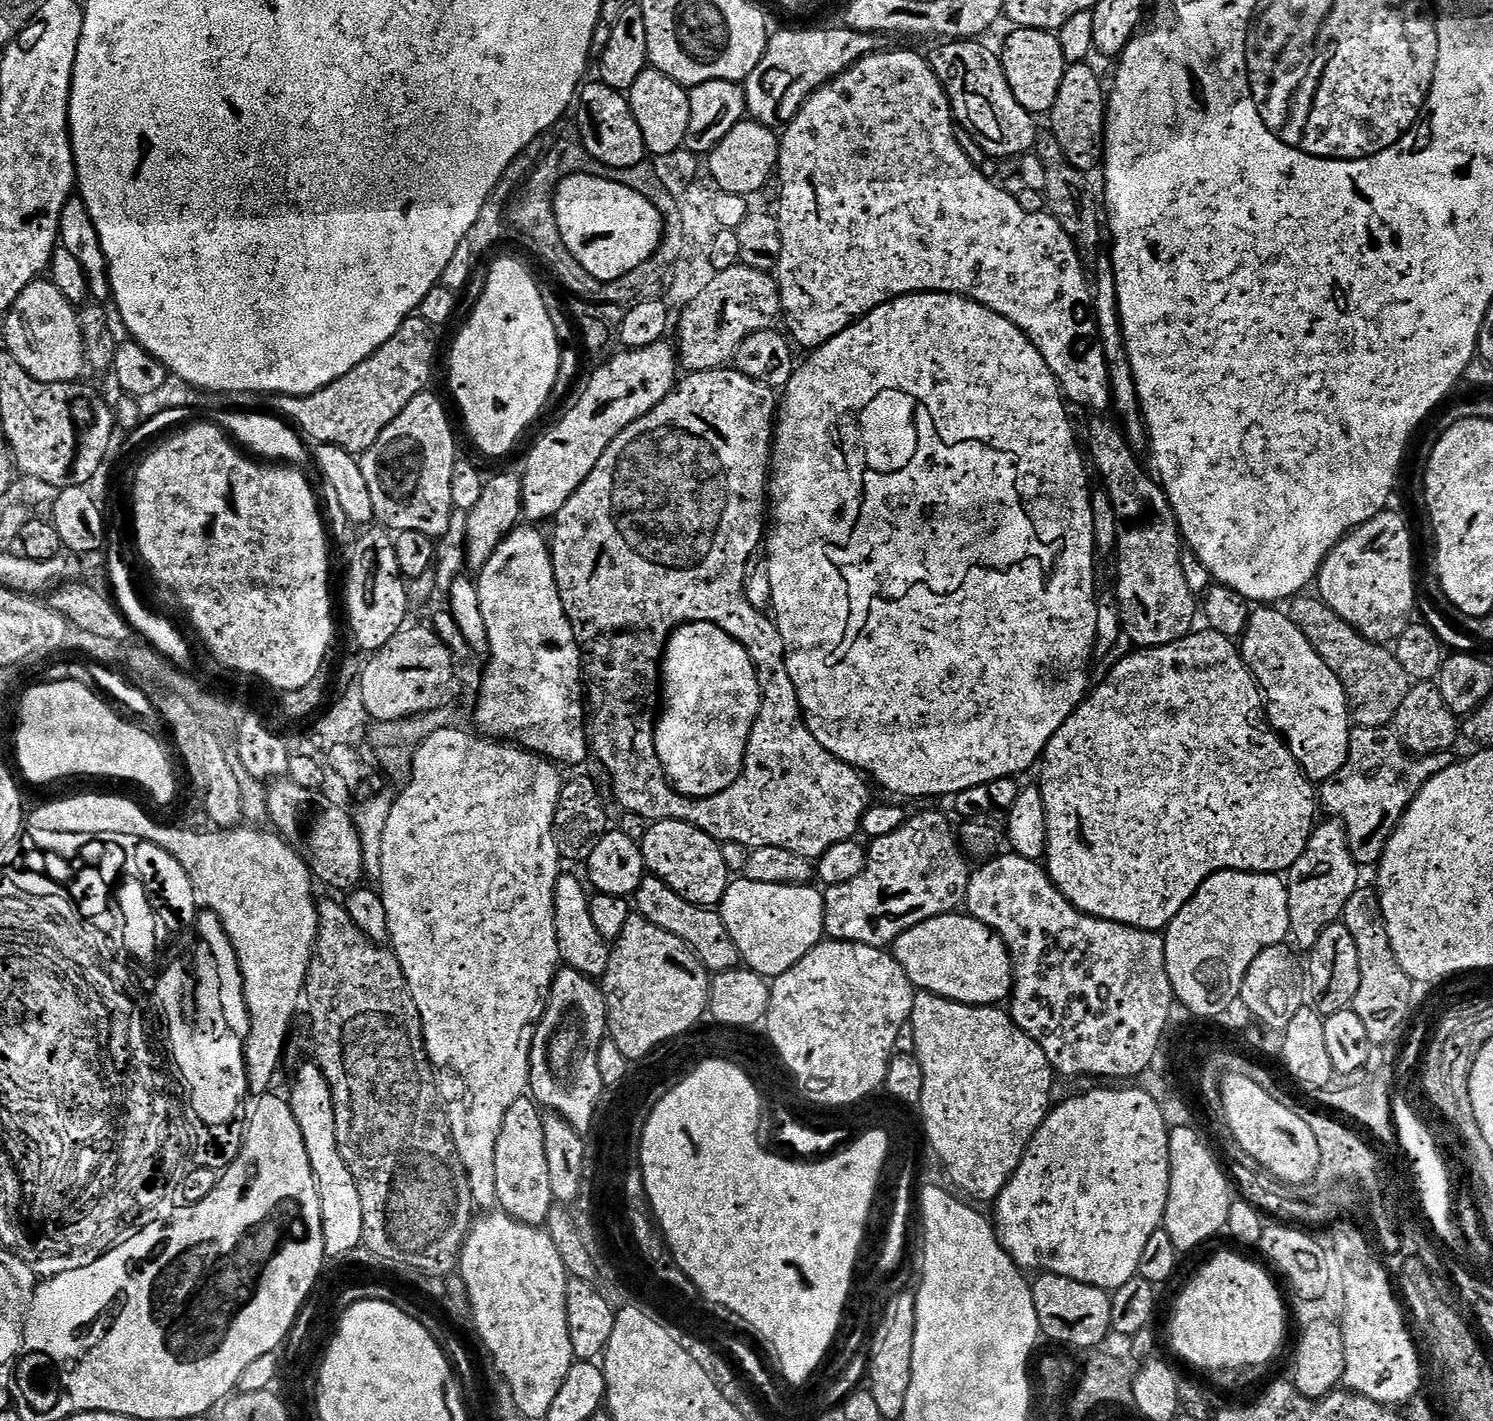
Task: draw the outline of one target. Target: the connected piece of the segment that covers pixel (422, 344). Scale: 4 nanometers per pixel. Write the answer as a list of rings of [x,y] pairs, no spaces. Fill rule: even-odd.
[[[409,315],[399,321],[396,333],[386,343],[367,353],[363,360],[356,361],[356,365],[342,374],[342,378],[308,396],[277,395],[275,411],[291,421],[309,441],[333,444],[347,452],[363,454],[370,450],[370,446],[374,446],[374,442],[378,442],[378,434],[382,434],[382,430],[386,430],[386,426],[390,426],[390,422],[394,422],[394,418],[398,418],[398,414],[406,410],[408,403],[431,385],[428,383],[432,380],[432,363],[436,360],[436,344],[432,341],[432,335],[434,329],[431,324],[421,320],[419,315]]]

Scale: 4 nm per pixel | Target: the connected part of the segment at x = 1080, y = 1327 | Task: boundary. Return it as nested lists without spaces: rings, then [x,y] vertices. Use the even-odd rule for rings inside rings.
[[[1040,1274],[1031,1281],[1032,1285],[1032,1297],[1034,1298],[1034,1310],[1038,1314],[1038,1322],[1040,1323],[1040,1331],[1045,1337],[1049,1336],[1056,1344],[1069,1344],[1072,1348],[1092,1348],[1088,1350],[1096,1350],[1101,1347],[1100,1344],[1107,1336],[1110,1336],[1112,1332],[1112,1296],[1109,1295],[1105,1289],[1095,1288],[1089,1284],[1083,1284],[1082,1282],[1074,1282],[1070,1278],[1062,1278],[1061,1276],[1049,1276],[1047,1274]]]

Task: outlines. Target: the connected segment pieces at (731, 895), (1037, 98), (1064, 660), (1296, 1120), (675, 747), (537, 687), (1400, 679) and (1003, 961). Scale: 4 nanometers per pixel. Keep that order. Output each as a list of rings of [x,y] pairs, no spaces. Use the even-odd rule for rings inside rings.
[[[736,878],[729,883],[724,899],[718,905],[718,911],[726,922],[726,930],[730,930],[730,938],[734,938],[734,946],[738,946],[741,961],[765,978],[775,978],[790,970],[790,966],[799,962],[826,936],[824,894],[819,887],[812,884],[771,884]]]
[[[1016,28],[1004,44],[1002,63],[1006,82],[1010,82],[1010,90],[1014,90],[1014,98],[1018,98],[1023,108],[1033,114],[1051,113],[1066,67],[1059,35],[1044,32],[1041,28]]]
[[[915,292],[915,293],[914,293],[914,294],[910,294],[910,295],[909,295],[909,296],[899,296],[899,297],[898,297],[898,299],[897,299],[897,300],[888,300],[888,301],[886,301],[886,302],[885,302],[885,303],[884,303],[884,304],[883,304],[883,305],[882,305],[882,306],[878,306],[878,307],[877,307],[877,308],[876,308],[876,309],[874,309],[874,310],[873,310],[873,312],[869,312],[869,313],[868,313],[868,315],[867,315],[867,316],[861,316],[861,317],[860,317],[860,319],[859,319],[859,320],[857,320],[857,321],[856,321],[856,323],[854,323],[854,324],[852,324],[852,325],[850,325],[850,326],[849,326],[849,328],[847,328],[847,329],[846,329],[846,330],[842,330],[842,334],[838,334],[838,335],[837,335],[837,336],[836,336],[836,337],[834,337],[834,338],[833,338],[833,340],[831,340],[831,341],[830,341],[830,342],[826,342],[826,343],[825,343],[825,344],[824,344],[824,345],[822,345],[822,346],[821,346],[821,347],[820,347],[820,348],[817,348],[817,349],[815,349],[815,351],[813,351],[813,352],[812,352],[812,353],[811,353],[811,355],[809,355],[809,356],[812,356],[812,357],[810,357],[810,358],[809,358],[809,360],[808,360],[808,361],[806,361],[806,362],[805,362],[805,364],[804,364],[804,365],[802,365],[802,363],[801,363],[801,364],[800,364],[800,365],[799,365],[799,367],[797,367],[797,368],[796,368],[796,369],[795,369],[795,372],[794,372],[794,374],[793,374],[793,376],[792,376],[792,377],[791,377],[791,378],[790,378],[790,380],[789,380],[789,382],[788,382],[788,384],[787,384],[787,385],[785,385],[785,386],[784,386],[784,387],[783,387],[783,389],[782,389],[782,399],[781,399],[781,400],[780,400],[780,401],[779,401],[779,404],[778,404],[778,415],[777,415],[777,417],[776,417],[776,419],[775,419],[775,421],[774,421],[774,439],[773,439],[773,442],[772,442],[772,459],[771,459],[771,461],[770,461],[770,479],[769,479],[769,481],[768,481],[768,494],[769,494],[769,497],[770,497],[770,520],[771,520],[771,524],[770,524],[770,527],[769,527],[769,528],[768,528],[768,529],[767,529],[767,532],[766,532],[766,548],[767,548],[767,544],[768,544],[768,588],[769,588],[769,590],[770,590],[770,591],[772,591],[772,608],[773,608],[773,610],[772,610],[772,609],[771,609],[771,611],[772,611],[772,612],[773,612],[773,613],[774,613],[774,619],[775,619],[775,622],[776,622],[776,625],[777,625],[777,626],[778,626],[778,630],[779,630],[779,631],[780,631],[780,633],[781,633],[781,634],[782,634],[782,642],[783,642],[783,643],[784,643],[784,649],[785,649],[785,650],[786,650],[786,670],[790,670],[790,682],[794,682],[794,690],[795,690],[795,691],[796,691],[796,693],[797,693],[797,694],[798,694],[798,702],[799,702],[799,703],[800,703],[800,708],[801,708],[801,709],[802,709],[802,710],[803,710],[803,711],[804,711],[804,720],[805,720],[805,722],[806,722],[806,723],[808,723],[808,729],[809,729],[809,730],[810,730],[810,734],[814,734],[814,738],[818,738],[818,742],[822,742],[822,746],[823,746],[823,747],[824,747],[824,749],[825,749],[825,750],[827,750],[827,752],[829,752],[829,753],[830,753],[830,754],[834,754],[834,755],[835,755],[835,756],[837,756],[837,758],[838,758],[838,759],[839,759],[839,760],[840,760],[840,761],[841,761],[841,762],[843,762],[843,764],[849,764],[849,765],[850,765],[850,767],[852,767],[852,768],[855,768],[855,769],[857,769],[857,770],[859,770],[859,771],[860,771],[860,772],[861,772],[861,773],[863,773],[863,775],[864,775],[864,776],[865,776],[865,777],[868,777],[868,778],[871,778],[871,779],[872,779],[872,780],[873,780],[873,781],[875,781],[875,780],[874,780],[874,779],[876,779],[876,780],[877,780],[877,782],[878,782],[878,783],[880,783],[880,784],[881,784],[881,786],[882,786],[882,787],[884,787],[884,788],[885,788],[885,790],[886,790],[886,791],[888,791],[888,792],[897,792],[897,794],[898,794],[898,795],[900,795],[900,796],[948,796],[948,798],[952,798],[952,797],[955,797],[955,795],[956,795],[956,793],[958,793],[958,792],[965,792],[965,791],[966,791],[966,790],[970,790],[970,789],[971,789],[971,788],[973,788],[973,787],[974,787],[974,786],[978,786],[978,785],[979,785],[979,784],[989,784],[989,783],[990,783],[990,782],[994,782],[994,781],[995,781],[995,780],[997,780],[997,779],[998,779],[998,778],[1002,778],[1002,777],[1003,777],[1003,776],[1011,776],[1011,777],[1015,777],[1015,776],[1016,776],[1016,775],[1017,775],[1017,773],[1016,773],[1016,772],[1024,772],[1024,771],[1026,771],[1026,770],[1027,770],[1027,768],[1028,768],[1028,767],[1030,767],[1030,766],[1031,766],[1031,764],[1032,764],[1032,763],[1033,763],[1033,764],[1032,764],[1032,767],[1033,767],[1033,765],[1035,765],[1035,764],[1036,764],[1036,763],[1037,763],[1037,761],[1039,761],[1039,760],[1040,760],[1040,759],[1041,759],[1041,756],[1042,756],[1042,753],[1043,753],[1043,750],[1044,750],[1044,748],[1045,748],[1045,747],[1046,747],[1046,746],[1047,746],[1047,744],[1048,744],[1048,743],[1049,743],[1049,742],[1050,742],[1050,738],[1051,738],[1051,737],[1052,737],[1052,736],[1053,736],[1053,734],[1054,734],[1054,733],[1055,733],[1055,732],[1057,732],[1057,731],[1058,731],[1058,729],[1060,729],[1060,727],[1061,727],[1061,726],[1062,726],[1062,725],[1064,725],[1064,724],[1065,724],[1065,722],[1066,722],[1066,721],[1068,721],[1068,720],[1069,720],[1069,719],[1070,719],[1070,718],[1071,718],[1071,716],[1072,716],[1072,715],[1073,715],[1073,714],[1075,714],[1075,713],[1076,713],[1076,709],[1077,709],[1077,708],[1079,708],[1079,707],[1080,707],[1080,705],[1081,705],[1081,704],[1083,704],[1083,703],[1084,703],[1084,701],[1085,701],[1085,699],[1086,699],[1086,697],[1087,697],[1087,696],[1088,696],[1088,695],[1089,695],[1089,692],[1090,692],[1090,683],[1089,683],[1089,684],[1088,684],[1088,663],[1090,663],[1090,662],[1091,662],[1091,660],[1094,660],[1094,649],[1095,649],[1095,646],[1096,646],[1096,623],[1097,623],[1097,622],[1098,622],[1098,610],[1097,610],[1097,609],[1096,609],[1096,605],[1097,605],[1097,603],[1098,603],[1098,591],[1097,591],[1097,592],[1096,592],[1096,559],[1098,559],[1098,553],[1097,553],[1097,550],[1096,550],[1096,539],[1095,539],[1095,538],[1094,538],[1094,514],[1093,514],[1093,513],[1092,513],[1092,492],[1091,492],[1091,491],[1090,491],[1090,487],[1089,487],[1089,488],[1088,488],[1088,472],[1089,472],[1089,469],[1088,469],[1088,468],[1087,468],[1087,467],[1086,467],[1086,460],[1085,460],[1085,457],[1084,457],[1084,456],[1083,456],[1083,455],[1082,455],[1082,448],[1081,448],[1081,445],[1080,445],[1080,448],[1079,448],[1079,446],[1078,446],[1078,445],[1076,445],[1076,436],[1075,436],[1075,434],[1074,434],[1074,433],[1072,433],[1072,424],[1071,424],[1071,422],[1070,422],[1070,421],[1068,421],[1068,412],[1067,412],[1067,410],[1066,410],[1066,409],[1064,409],[1064,404],[1065,404],[1065,405],[1066,405],[1066,397],[1065,397],[1065,395],[1064,395],[1064,393],[1063,393],[1063,392],[1061,392],[1061,390],[1060,390],[1060,384],[1059,384],[1059,383],[1058,383],[1058,382],[1057,382],[1057,380],[1056,380],[1056,379],[1055,379],[1055,378],[1054,378],[1054,374],[1053,374],[1053,373],[1052,373],[1052,371],[1051,371],[1051,370],[1050,370],[1050,366],[1046,366],[1046,362],[1045,362],[1045,361],[1044,361],[1044,359],[1043,359],[1043,358],[1042,358],[1042,354],[1038,354],[1038,350],[1037,350],[1037,349],[1036,349],[1036,347],[1035,347],[1035,346],[1033,346],[1033,344],[1032,344],[1032,343],[1031,343],[1031,342],[1029,342],[1029,341],[1028,341],[1028,335],[1027,335],[1027,334],[1026,334],[1026,333],[1024,333],[1024,332],[1023,332],[1023,331],[1022,331],[1022,330],[1018,330],[1018,326],[1014,326],[1014,322],[1010,322],[1010,321],[1009,321],[1009,320],[1007,320],[1007,319],[1006,319],[1006,318],[1002,318],[1002,314],[998,314],[998,313],[997,313],[997,312],[995,312],[995,311],[994,311],[994,310],[990,310],[990,309],[989,309],[989,308],[987,308],[987,307],[986,307],[986,306],[982,306],[982,305],[981,305],[981,304],[979,304],[979,303],[978,303],[978,302],[974,302],[974,301],[973,301],[973,300],[970,300],[970,299],[968,299],[968,297],[966,297],[966,296],[955,296],[955,295],[954,295],[954,294],[953,294],[953,292]]]
[[[1249,1077],[1221,1079],[1218,1084],[1219,1102],[1224,1107],[1222,1120],[1228,1125],[1236,1143],[1246,1154],[1256,1159],[1269,1174],[1275,1176],[1281,1185],[1303,1186],[1315,1181],[1319,1170],[1317,1139],[1314,1138],[1314,1133],[1307,1125],[1305,1117],[1301,1113],[1296,1113],[1295,1107],[1287,1108],[1278,1102],[1276,1097],[1271,1097],[1257,1082],[1252,1082]]]
[[[708,621],[681,624],[671,633],[661,661],[662,709],[655,746],[664,775],[676,792],[692,799],[712,797],[728,789],[744,768],[745,750],[761,708],[761,687],[749,652],[732,636]]]
[[[517,526],[505,536],[498,546],[498,550],[486,562],[484,568],[479,569],[478,579],[475,581],[478,592],[478,599],[481,603],[482,616],[485,618],[486,634],[489,638],[488,665],[485,663],[482,668],[483,680],[480,683],[480,696],[477,702],[475,727],[485,737],[497,742],[511,742],[513,745],[526,748],[546,760],[555,762],[557,765],[580,764],[590,756],[590,732],[586,727],[586,688],[582,683],[582,653],[578,642],[574,638],[574,630],[566,618],[566,610],[562,606],[562,598],[558,594],[558,582],[554,576],[552,565],[552,549],[549,541],[539,532],[536,526]]]
[[[1301,594],[1291,601],[1290,607],[1287,609],[1289,618],[1294,622],[1294,626],[1298,626],[1298,630],[1302,630],[1302,634],[1306,634],[1306,638],[1310,642],[1310,646],[1314,646],[1318,658],[1322,658],[1322,662],[1326,662],[1326,666],[1330,666],[1330,670],[1334,670],[1338,682],[1342,682],[1342,690],[1348,699],[1351,719],[1361,728],[1388,728],[1395,721],[1399,707],[1402,706],[1403,699],[1406,698],[1410,689],[1408,675],[1406,670],[1402,670],[1395,651],[1391,647],[1375,644],[1372,640],[1366,639],[1351,624],[1338,618],[1338,614],[1334,614],[1334,610],[1330,610],[1330,606],[1323,600],[1315,595],[1312,595],[1313,597],[1308,595]]]
[[[954,911],[946,916],[930,918],[918,926],[906,930],[897,938],[894,955],[902,966],[902,970],[908,975],[913,989],[932,992],[935,996],[941,996],[947,1000],[957,1000],[963,1004],[979,1004],[981,1006],[996,1006],[1011,997],[1012,956],[1008,953],[1008,948],[998,933],[982,922],[978,922],[973,916]]]

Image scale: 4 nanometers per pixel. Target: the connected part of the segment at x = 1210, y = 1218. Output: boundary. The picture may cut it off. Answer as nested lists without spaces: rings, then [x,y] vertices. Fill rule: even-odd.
[[[1195,1127],[1173,1128],[1168,1134],[1170,1150],[1170,1190],[1164,1211],[1163,1231],[1170,1234],[1177,1253],[1192,1252],[1199,1244],[1215,1238],[1228,1227],[1228,1215],[1234,1199],[1228,1193],[1230,1180],[1216,1161],[1217,1153],[1204,1145]]]

